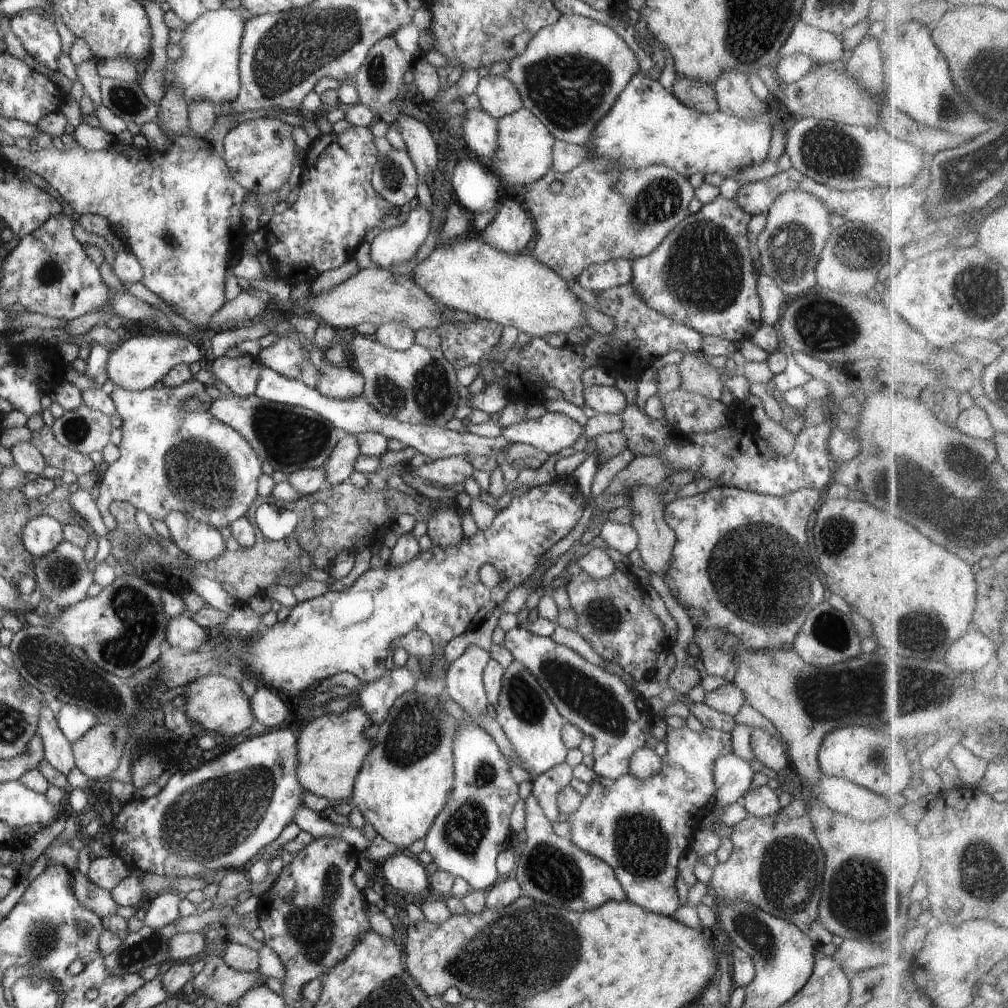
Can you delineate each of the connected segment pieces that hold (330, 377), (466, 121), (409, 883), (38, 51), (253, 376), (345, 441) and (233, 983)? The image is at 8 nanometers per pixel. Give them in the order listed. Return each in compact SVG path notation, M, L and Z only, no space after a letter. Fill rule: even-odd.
M324 361L316 389L324 396L349 401L351 398L362 397L364 387L365 378L360 372Z
M480 107L470 109L461 122L461 136L476 158L487 161L496 152L498 121Z
M404 853L387 858L379 866L379 872L390 886L402 892L418 894L430 888L427 870L420 862L416 862L415 857L411 858Z
M28 9L21 10L9 20L12 32L37 62L50 70L58 71L58 57L62 54L62 42L54 20L44 18Z
M226 355L218 357L208 367L237 397L254 394L256 383L264 367L257 357L245 356L237 359Z
M345 434L324 464L325 482L330 487L347 482L350 474L355 470L353 466L360 453L357 437Z
M200 955L205 966L203 970L192 977L192 986L196 992L200 992L205 998L216 1000L218 1004L227 1004L239 999L247 990L260 984L260 972L256 970L254 973L243 973L234 970L222 960L221 956Z

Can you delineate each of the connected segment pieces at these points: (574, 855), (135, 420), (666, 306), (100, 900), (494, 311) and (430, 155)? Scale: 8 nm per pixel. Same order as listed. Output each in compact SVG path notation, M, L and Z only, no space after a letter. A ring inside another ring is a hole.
M531 792L525 799L526 844L516 868L516 880L523 892L538 902L571 911L587 911L605 902L626 901L626 893L612 867L578 849L570 839L556 835L552 823Z
M192 377L177 387L164 386L159 390L150 387L141 391L117 387L109 395L114 401L116 414L122 420L123 434L120 444L117 445L120 457L109 464L106 471L100 475L100 493L95 500L109 530L116 530L116 526L111 527L110 524L111 501L128 503L132 509L146 512L152 520L164 521L168 513L182 513L218 530L246 516L257 495L257 480L262 474L261 460L239 432L212 416L209 406L214 401L206 393L204 383ZM188 397L198 397L205 409L187 413L183 404Z
M719 196L716 200L705 204L695 214L688 214L686 218L679 222L674 230L668 233L668 236L653 250L648 256L640 257L633 260L631 285L637 290L641 299L646 305L655 310L658 314L667 316L679 323L684 323L686 326L693 328L702 336L714 336L714 338L722 338L735 344L735 342L744 342L751 338L751 336L760 328L762 322L763 306L757 291L757 276L758 272L754 268L750 250L748 249L747 228L750 218L752 216L745 213L734 199L726 200Z
M77 868L70 871L71 887L75 891L77 901L82 902L83 907L90 912L96 913L101 919L112 914L117 914L126 919L135 916L136 910L133 906L120 906L113 901L109 890L96 886L88 877Z
M471 232L466 242L460 244L437 244L423 262L415 266L416 282L436 302L447 309L466 311L479 319L494 321L504 326L514 326L517 331L528 334L529 338L543 339L546 334L568 334L572 328L587 324L582 301L568 287L566 280L550 267L540 264L529 252L511 255L488 246L480 237Z
M398 115L396 118L390 119L390 123L399 128L407 153L416 167L418 178L422 182L428 182L434 178L434 170L436 170L438 158L440 158L438 156L440 148L432 138L430 128L424 122L407 115Z

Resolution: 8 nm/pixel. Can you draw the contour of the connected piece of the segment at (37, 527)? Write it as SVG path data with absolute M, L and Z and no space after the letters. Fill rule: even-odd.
M40 515L27 522L22 534L23 545L34 558L52 552L63 541L63 524L53 517Z

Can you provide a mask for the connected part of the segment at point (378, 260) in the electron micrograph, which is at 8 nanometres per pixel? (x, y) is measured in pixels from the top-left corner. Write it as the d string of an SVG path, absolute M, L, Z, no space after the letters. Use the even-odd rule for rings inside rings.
M421 206L411 210L405 222L394 222L391 230L381 229L370 243L372 265L381 269L404 264L416 255L430 232L430 218Z

